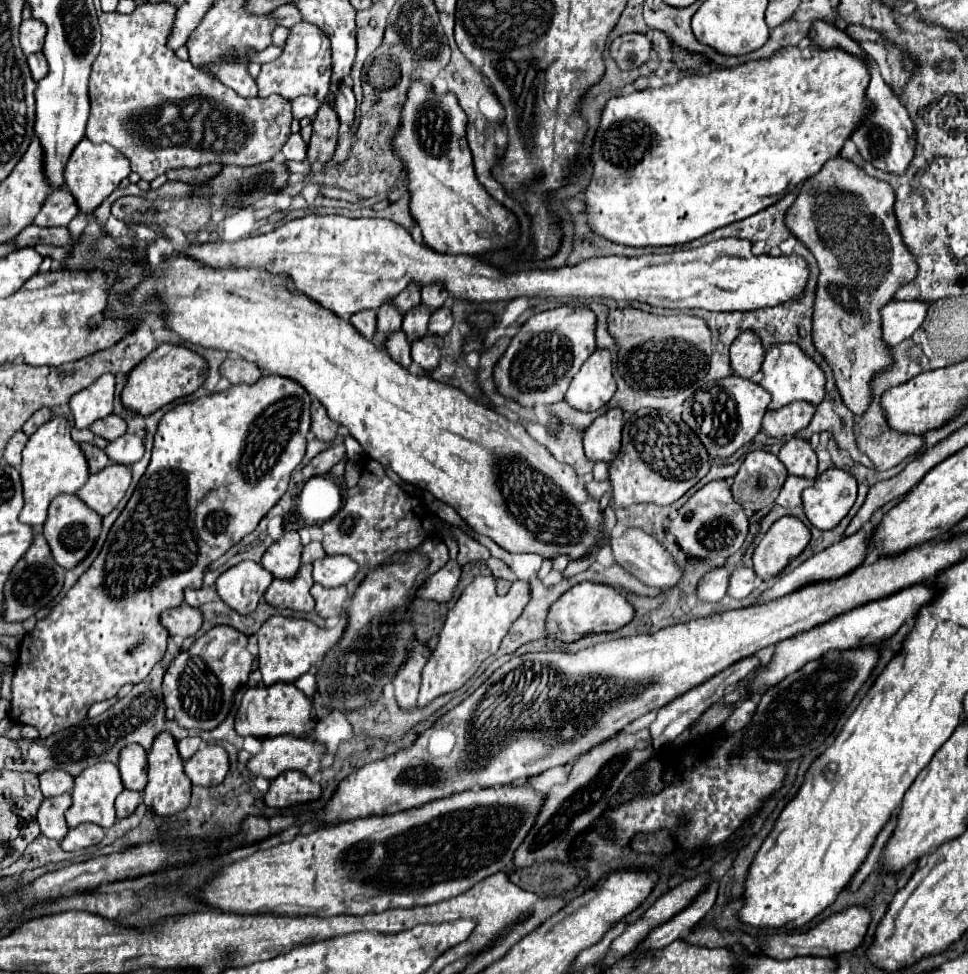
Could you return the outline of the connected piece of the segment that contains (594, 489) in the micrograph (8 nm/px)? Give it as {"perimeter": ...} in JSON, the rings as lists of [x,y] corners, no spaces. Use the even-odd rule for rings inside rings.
{"perimeter":[[[593,480],[586,486],[587,491],[596,500],[600,500],[601,497],[609,488],[610,488],[609,480],[606,480],[604,482],[596,482]]]}

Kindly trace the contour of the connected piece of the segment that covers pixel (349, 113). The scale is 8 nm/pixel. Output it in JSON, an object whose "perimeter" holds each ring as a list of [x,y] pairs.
{"perimeter":[[[340,85],[340,89],[336,89],[338,93],[334,95],[334,109],[336,115],[340,119],[340,123],[346,123],[350,127],[350,131],[354,129],[354,111],[356,111],[356,99],[354,93],[348,85]]]}

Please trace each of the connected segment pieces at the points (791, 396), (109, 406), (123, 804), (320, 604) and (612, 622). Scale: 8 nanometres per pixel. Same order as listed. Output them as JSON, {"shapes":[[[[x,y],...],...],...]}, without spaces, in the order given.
{"shapes":[[[[792,343],[772,345],[766,351],[762,371],[764,371],[764,379],[760,385],[772,395],[772,401],[770,401],[772,411],[792,403],[792,401],[808,401],[812,405],[818,405],[824,399],[826,377],[824,377],[822,369],[798,345],[792,345]]],[[[106,373],[98,377],[92,385],[78,391],[70,399],[70,409],[74,413],[74,425],[78,429],[90,427],[94,421],[104,419],[114,409],[114,375]]],[[[122,791],[118,797],[116,797],[116,817],[118,819],[124,819],[124,817],[130,817],[134,813],[134,809],[138,807],[142,795],[138,791]]],[[[318,583],[312,585],[310,589],[314,601],[316,601],[316,613],[320,617],[338,617],[344,609],[344,601],[348,599],[348,589],[346,587],[334,587],[334,589],[326,589]]],[[[578,583],[550,607],[546,627],[548,627],[548,635],[552,639],[564,641],[564,643],[574,643],[586,635],[618,631],[624,625],[628,625],[628,621],[632,621],[632,617],[634,617],[634,607],[616,589],[612,589],[608,585]]]]}

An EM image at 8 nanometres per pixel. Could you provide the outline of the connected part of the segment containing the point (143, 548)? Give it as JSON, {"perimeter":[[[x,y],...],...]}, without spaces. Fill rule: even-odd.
{"perimeter":[[[264,375],[254,385],[232,385],[228,391],[206,395],[206,397],[200,397],[196,401],[182,403],[182,405],[174,407],[172,411],[168,411],[162,417],[162,421],[158,425],[158,431],[156,431],[156,437],[154,437],[152,461],[150,461],[146,473],[142,475],[136,491],[132,493],[126,509],[122,511],[122,515],[112,525],[100,555],[94,559],[92,567],[78,579],[78,583],[64,595],[64,599],[50,611],[50,615],[46,619],[38,621],[36,627],[30,633],[24,635],[24,639],[20,643],[20,649],[18,649],[18,661],[16,661],[16,667],[14,667],[10,719],[14,723],[24,723],[24,725],[36,727],[38,733],[40,733],[40,739],[44,739],[44,737],[50,737],[50,735],[54,735],[54,733],[58,733],[62,729],[68,729],[68,727],[78,725],[80,721],[84,721],[92,703],[112,699],[120,691],[122,685],[126,685],[126,683],[140,683],[152,671],[152,667],[164,657],[164,651],[166,651],[168,633],[158,621],[160,613],[164,609],[178,607],[182,603],[182,599],[184,599],[182,591],[186,587],[200,589],[202,587],[204,569],[212,561],[222,557],[244,535],[254,531],[256,525],[260,523],[260,519],[278,503],[278,499],[288,489],[290,473],[296,469],[296,465],[304,457],[306,433],[308,431],[310,431],[310,395],[296,381],[288,381],[286,377],[278,377],[278,375]]]}

